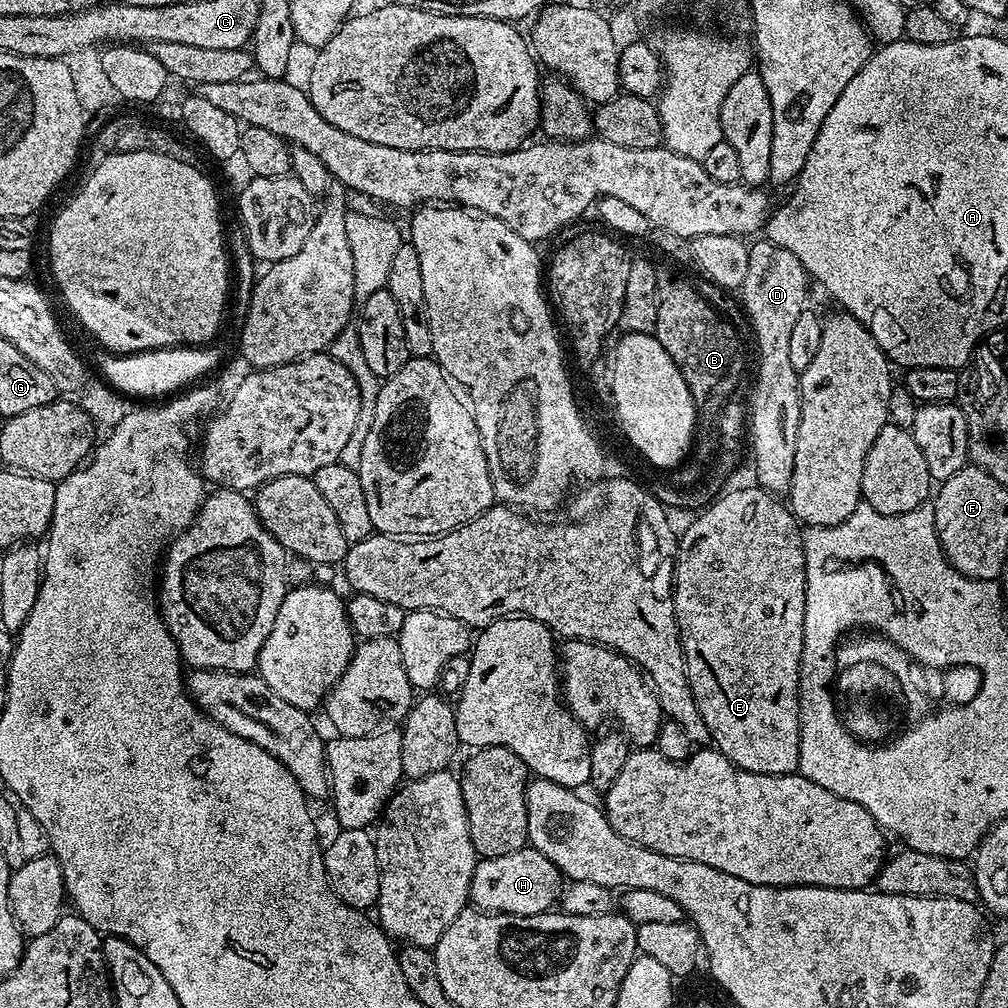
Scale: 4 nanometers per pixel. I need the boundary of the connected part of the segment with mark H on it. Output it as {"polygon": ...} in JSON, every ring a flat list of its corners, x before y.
{"polygon":[[525,846,514,854,502,854,489,860,481,859,472,875,468,899,471,907,481,912,533,916,549,911,557,903,561,892,562,877,550,858,546,858,546,854,534,847]]}

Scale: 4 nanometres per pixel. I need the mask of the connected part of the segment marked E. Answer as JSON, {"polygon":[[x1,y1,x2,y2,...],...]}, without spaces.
{"polygon":[[751,486,752,488,736,488,733,492,720,494,707,507,699,513,701,515,689,526,678,540,676,549,676,575,674,577,674,587,672,590,672,601,676,607,676,621,680,627,680,641,682,642,682,650,686,658,686,670,688,671,688,681,690,682,690,690,694,694,694,698,698,702,698,710,702,714,702,722,706,722,706,726,712,735,712,744,717,752,721,752,726,759,732,764,737,764,740,768,744,768,748,772,761,772,762,774,770,774,771,776,790,776,793,775,800,767,800,663,802,662,802,646,804,645,804,611,806,610,806,562,804,561,804,538,802,535,801,525,792,514,791,507,787,503,779,504,777,497,771,492,765,492,759,486]]}

